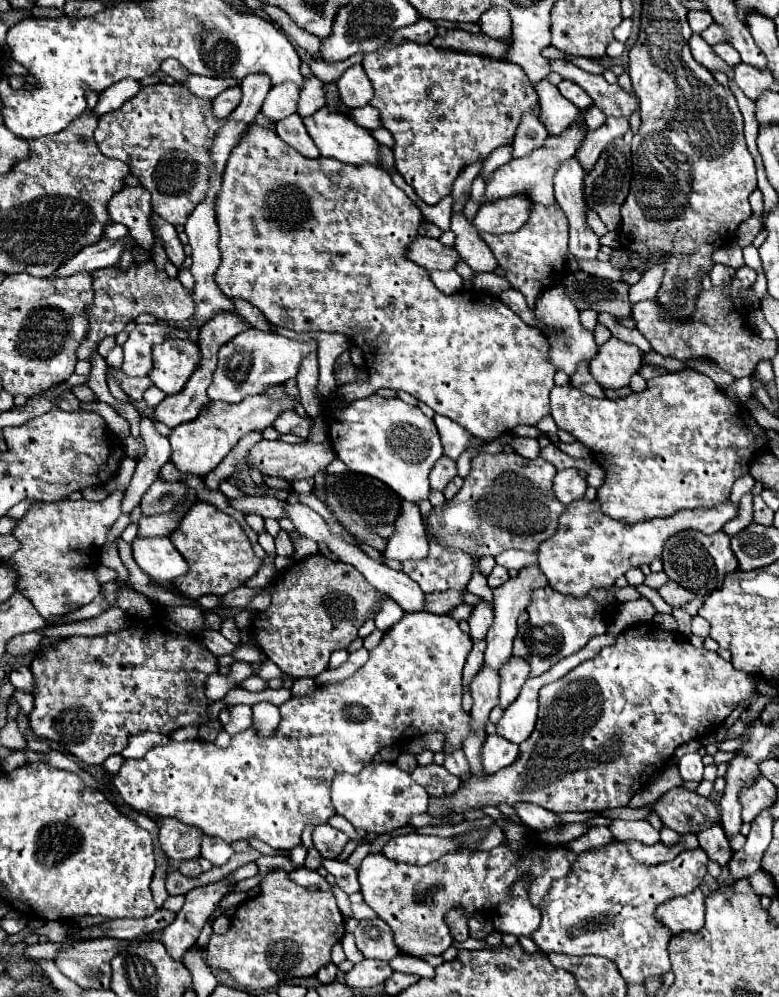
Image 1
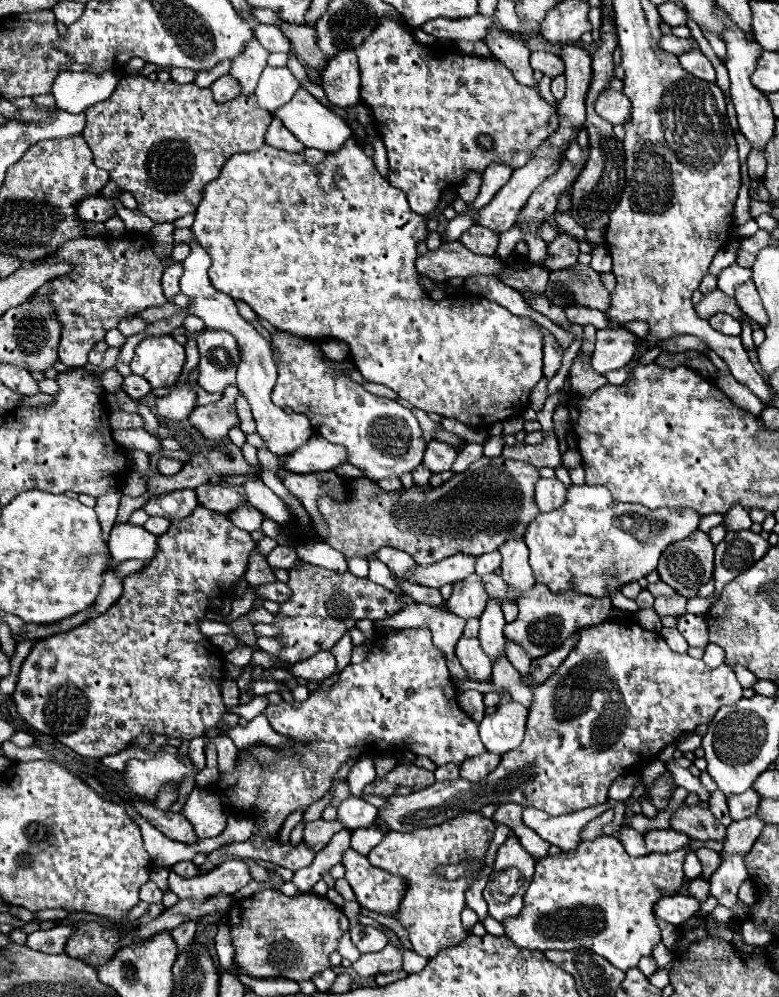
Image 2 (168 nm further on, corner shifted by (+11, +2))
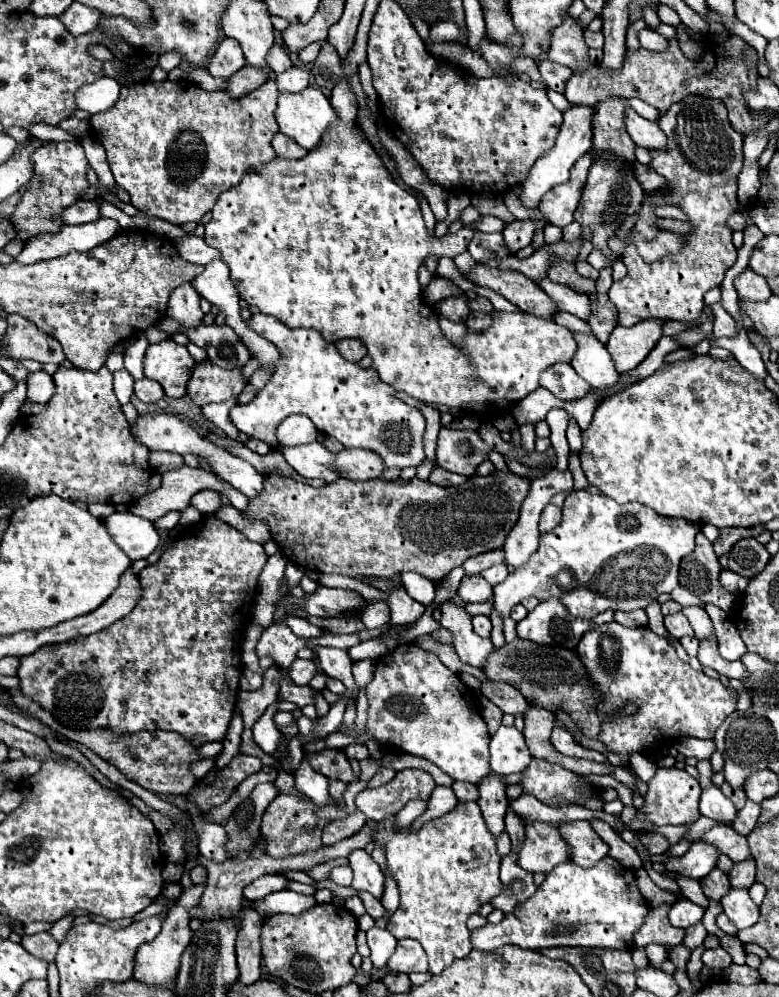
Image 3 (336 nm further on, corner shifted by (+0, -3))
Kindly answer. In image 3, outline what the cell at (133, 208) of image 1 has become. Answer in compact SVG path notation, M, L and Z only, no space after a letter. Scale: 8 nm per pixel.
M78 199L64 213L66 225L82 225L100 219L100 203L98 199Z

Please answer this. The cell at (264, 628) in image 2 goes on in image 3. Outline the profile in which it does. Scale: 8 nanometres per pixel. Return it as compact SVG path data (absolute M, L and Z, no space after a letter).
M312 647L312 651L316 653L318 657L318 663L320 663L320 669L326 673L326 675L332 675L336 679L340 679L348 691L356 691L356 685L354 685L354 677L352 677L352 661L348 657L348 653L344 649L336 649L336 647Z

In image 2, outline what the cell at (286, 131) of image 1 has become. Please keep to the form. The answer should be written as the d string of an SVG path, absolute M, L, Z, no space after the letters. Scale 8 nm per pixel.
M273 118L273 122L269 124L269 128L265 132L265 142L275 148L287 150L287 152L303 152L305 150L305 146L281 124L279 118Z

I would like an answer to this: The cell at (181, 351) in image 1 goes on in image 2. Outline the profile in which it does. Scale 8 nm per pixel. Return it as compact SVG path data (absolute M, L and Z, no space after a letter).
M147 336L137 348L131 370L143 376L153 389L173 386L183 370L186 355L173 336Z

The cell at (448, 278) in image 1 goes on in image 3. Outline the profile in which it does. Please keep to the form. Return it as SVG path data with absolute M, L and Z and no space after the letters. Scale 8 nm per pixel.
M440 317L440 327L442 327L442 331L446 333L446 337L448 337L452 343L456 343L456 345L458 345L458 341L462 339L462 335L466 333L466 327L464 327L464 325L456 325L456 323L448 321L446 317Z

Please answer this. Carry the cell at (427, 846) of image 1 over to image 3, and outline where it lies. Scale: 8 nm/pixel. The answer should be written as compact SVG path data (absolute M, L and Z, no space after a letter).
M476 801L458 803L452 811L444 817L428 821L422 825L420 831L412 833L408 829L396 831L395 816L380 822L370 819L366 822L374 829L374 843L382 843L386 847L386 861L388 871L398 883L400 889L400 907L388 921L388 931L396 939L416 939L424 947L430 963L430 973L440 975L448 965L456 959L466 957L472 951L470 929L466 921L474 915L484 903L496 897L502 891L500 883L500 855L496 849L496 837L490 833Z

